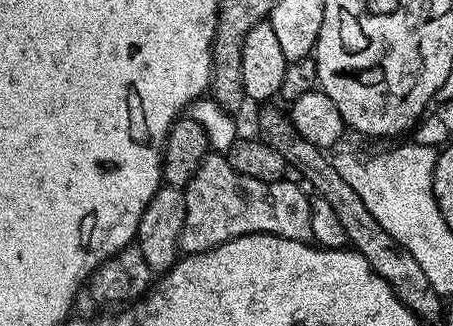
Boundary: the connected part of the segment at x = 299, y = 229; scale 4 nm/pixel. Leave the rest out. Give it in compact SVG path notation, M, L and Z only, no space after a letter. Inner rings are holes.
M207 154L199 164L192 178L186 183L186 217L182 231L181 251L186 254L207 252L218 244L232 238L247 236L253 232L268 232L275 236L298 238L310 231L311 197L306 197L289 178L280 180L257 180L242 176L234 169L233 163L222 156Z

